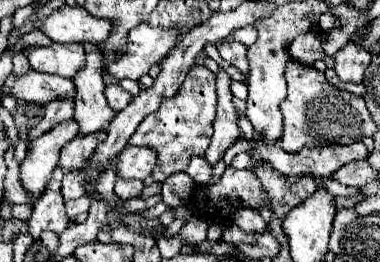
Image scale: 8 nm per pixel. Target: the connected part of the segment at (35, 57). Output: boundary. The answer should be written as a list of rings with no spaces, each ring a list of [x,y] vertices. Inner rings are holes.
[[[52,43],[48,47],[24,47],[30,69],[42,73],[54,73],[60,77],[74,77],[86,61],[80,43]]]

